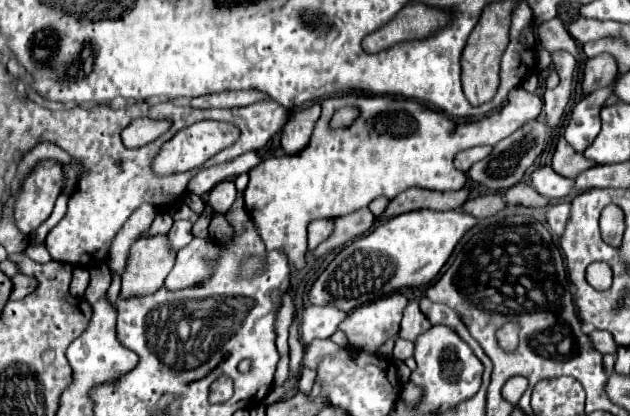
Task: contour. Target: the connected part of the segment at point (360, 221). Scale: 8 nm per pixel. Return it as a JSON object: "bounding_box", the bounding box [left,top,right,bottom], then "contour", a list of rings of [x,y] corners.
{"bounding_box":[314,207,376,257],"contour":[[[368,207],[358,209],[358,211],[350,213],[350,215],[344,215],[344,217],[334,219],[334,225],[336,225],[336,227],[334,227],[334,233],[332,233],[324,243],[320,243],[320,245],[316,247],[314,255],[316,255],[316,257],[322,257],[324,253],[328,253],[328,251],[332,251],[332,249],[342,247],[342,245],[346,245],[348,241],[352,241],[352,239],[356,239],[356,237],[362,237],[362,235],[374,225],[374,219],[376,219],[376,217],[370,213]]]}

